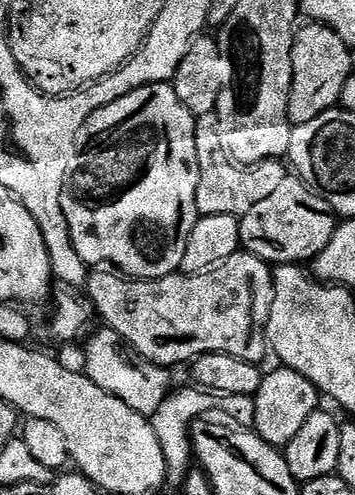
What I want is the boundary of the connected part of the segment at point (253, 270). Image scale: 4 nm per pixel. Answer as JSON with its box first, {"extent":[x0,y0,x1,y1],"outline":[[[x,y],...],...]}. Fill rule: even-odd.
{"extent":[87,251,273,367],"outline":[[[238,251],[223,264],[192,275],[178,271],[156,279],[130,279],[117,271],[93,271],[87,282],[88,289],[93,300],[92,308],[95,313],[97,308],[98,315],[105,320],[102,322],[116,331],[129,348],[154,365],[174,367],[184,361],[192,362],[204,353],[222,353],[260,366],[265,353],[267,357],[267,338],[264,332],[253,333],[253,324],[261,327],[269,320],[273,302],[273,269],[270,262],[250,253]]]}

